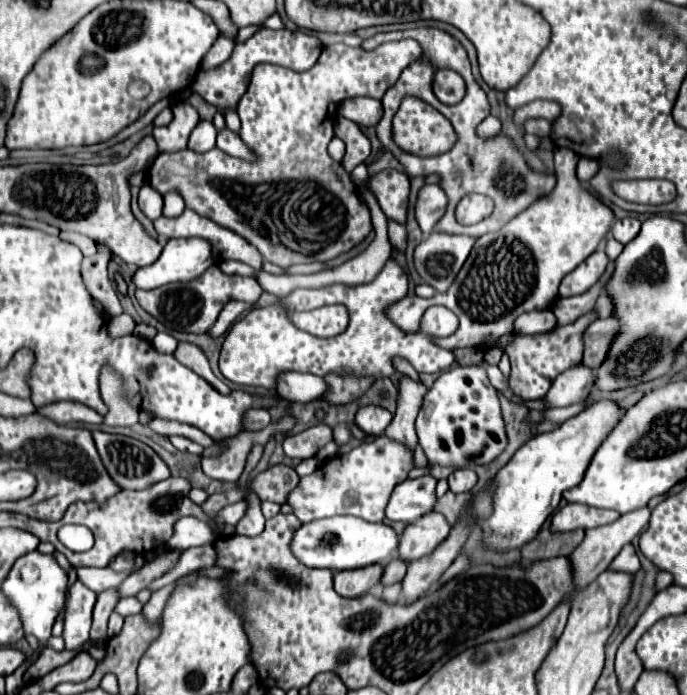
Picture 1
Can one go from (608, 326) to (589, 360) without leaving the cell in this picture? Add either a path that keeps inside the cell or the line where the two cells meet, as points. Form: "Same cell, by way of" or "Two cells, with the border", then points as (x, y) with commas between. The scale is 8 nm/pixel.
Same cell, by way of (601, 346)

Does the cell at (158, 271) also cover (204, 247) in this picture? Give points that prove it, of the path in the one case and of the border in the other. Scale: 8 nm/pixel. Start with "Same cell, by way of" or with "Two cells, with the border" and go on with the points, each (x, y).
Same cell, by way of (161, 274)

